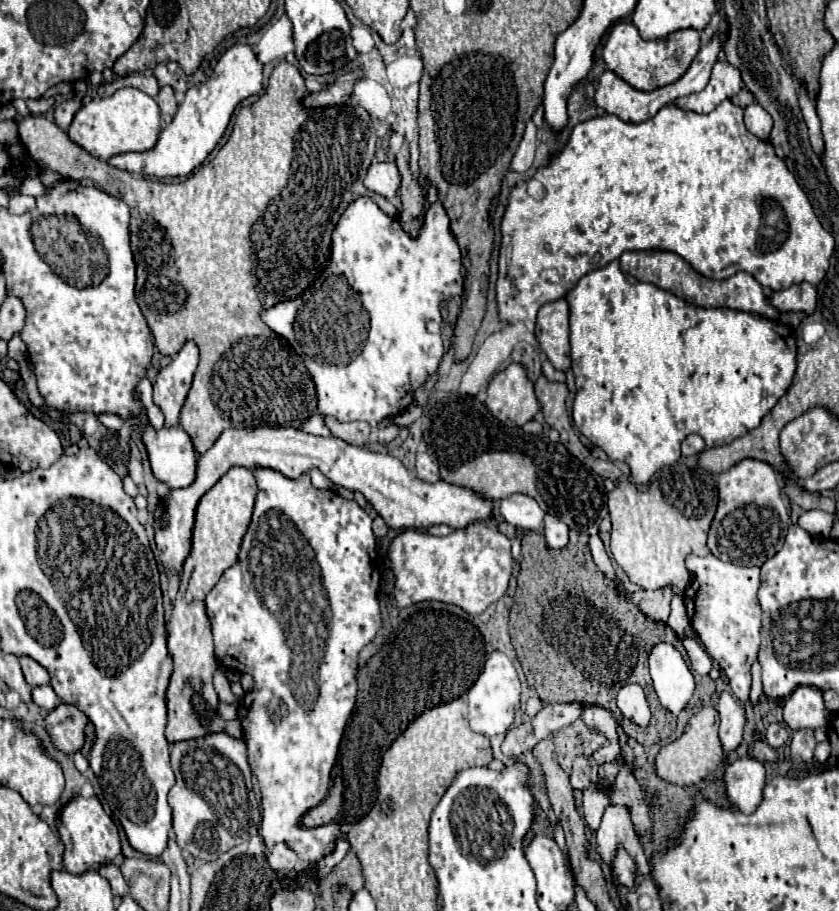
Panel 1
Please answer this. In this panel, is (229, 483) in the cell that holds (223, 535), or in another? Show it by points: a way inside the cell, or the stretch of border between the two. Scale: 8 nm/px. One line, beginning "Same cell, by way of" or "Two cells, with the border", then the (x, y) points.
Same cell, by way of (214, 523)

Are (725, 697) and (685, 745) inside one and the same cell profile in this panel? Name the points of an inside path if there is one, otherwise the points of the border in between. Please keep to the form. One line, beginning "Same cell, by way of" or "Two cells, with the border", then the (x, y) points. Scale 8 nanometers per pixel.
Two cells, with the border (714, 704), (719, 714), (719, 737), (724, 752), (726, 754)

